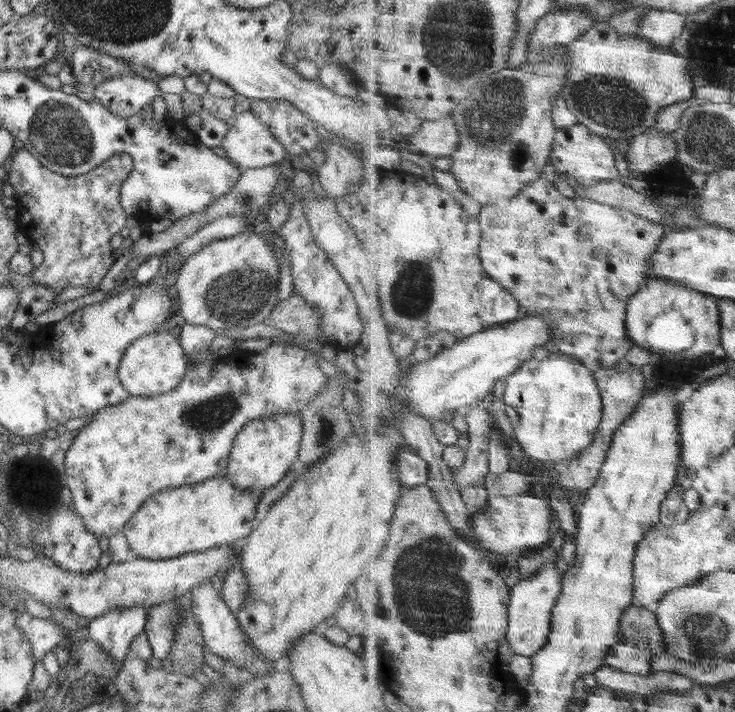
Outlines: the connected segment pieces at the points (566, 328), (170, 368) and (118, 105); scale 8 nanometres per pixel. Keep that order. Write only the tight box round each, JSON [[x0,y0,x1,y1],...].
[[480,179,665,372],[118,331,190,397],[94,73,162,117]]

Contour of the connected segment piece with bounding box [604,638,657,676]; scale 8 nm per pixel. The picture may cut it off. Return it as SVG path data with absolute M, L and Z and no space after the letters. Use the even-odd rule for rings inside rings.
M621 638L618 644L608 652L604 666L613 667L630 674L650 676L653 673L651 663L656 655Z

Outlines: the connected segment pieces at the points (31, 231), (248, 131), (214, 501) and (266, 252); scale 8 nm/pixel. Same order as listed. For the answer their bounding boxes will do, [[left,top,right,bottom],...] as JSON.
[[7,148,132,293],[220,110,289,169],[122,473,259,559],[176,230,281,332]]

